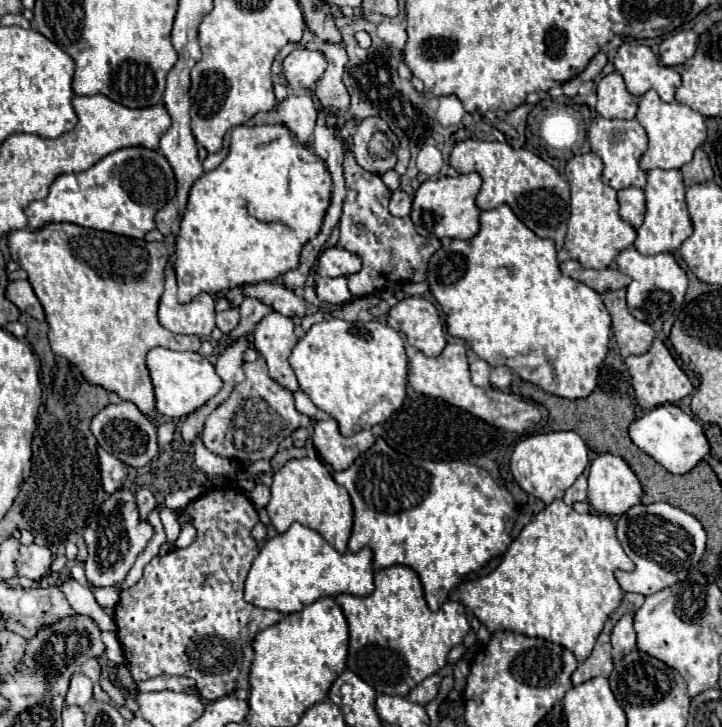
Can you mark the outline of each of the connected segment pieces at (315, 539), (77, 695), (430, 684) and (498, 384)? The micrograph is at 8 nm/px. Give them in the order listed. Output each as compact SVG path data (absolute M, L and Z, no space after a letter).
M294 523L286 533L268 539L252 569L246 577L244 599L262 609L274 609L280 613L296 613L322 597L336 597L350 593L366 597L374 591L374 567L372 551L368 547L358 553L338 553L328 541L314 529Z
M76 673L70 679L70 689L66 695L68 705L78 705L84 707L92 699L92 681L84 673Z
M430 675L428 679L424 679L424 683L416 685L416 687L408 693L408 699L410 699L412 703L420 703L420 705L430 703L430 701L438 695L440 681L442 681L440 675Z
M494 367L494 369L492 369L490 383L492 383L496 389L506 389L506 387L510 387L510 383L512 383L512 371L510 371L508 367Z

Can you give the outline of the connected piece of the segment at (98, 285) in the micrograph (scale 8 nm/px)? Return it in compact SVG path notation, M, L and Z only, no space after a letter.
M50 223L50 225L42 227L40 231L30 231L30 229L12 231L8 235L8 247L10 247L12 259L28 273L28 281L30 281L36 297L40 299L40 303L44 307L46 321L50 325L48 341L50 341L52 351L56 355L68 359L84 375L84 379L88 379L88 383L104 387L106 391L116 393L122 401L134 403L146 417L156 419L158 417L158 413L156 413L156 397L154 397L152 379L150 379L150 373L148 373L148 367L146 367L146 353L150 349L154 349L154 347L166 347L166 349L172 349L172 351L198 351L200 349L200 339L198 337L194 337L194 335L174 335L174 333L170 333L168 329L164 329L158 323L156 309L158 309L160 295L164 293L164 271L166 271L166 263L168 263L168 249L166 249L166 245L164 243L148 243L148 241L142 241L142 239L130 239L130 237L104 233L104 231L96 231L96 229L86 229L86 227L78 227L78 225L72 225L72 223Z

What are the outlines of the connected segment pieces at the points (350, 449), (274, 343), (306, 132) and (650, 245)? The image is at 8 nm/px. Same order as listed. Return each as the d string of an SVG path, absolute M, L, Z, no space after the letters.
M334 419L318 421L314 425L314 447L318 449L320 457L334 469L334 471L344 471L348 469L354 459L368 451L372 443L376 441L374 433L370 429L364 429L360 433L354 433L352 437L344 437L338 431L338 423Z
M270 313L266 315L254 329L254 347L256 351L268 361L268 371L280 387L288 389L290 393L296 393L298 381L296 375L288 363L288 355L296 345L296 335L294 335L294 323L292 319L280 315L280 313Z
M288 95L282 103L276 105L274 111L266 115L268 125L284 123L294 135L298 143L310 145L312 127L316 127L316 105L310 95Z
M652 169L648 173L648 183L644 187L646 193L646 217L642 227L638 229L638 237L634 241L634 247L642 255L658 255L658 253L672 253L680 249L680 245L692 235L694 227L686 209L684 199L684 179L678 169L664 171L664 169Z

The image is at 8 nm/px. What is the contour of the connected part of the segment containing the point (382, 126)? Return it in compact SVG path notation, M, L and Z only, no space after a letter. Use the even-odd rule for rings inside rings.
M368 117L368 119L364 119L364 121L356 127L356 133L354 133L354 137L352 137L352 153L354 153L354 157L356 157L356 163L358 163L360 167L364 167L366 171L384 175L386 171L394 169L394 165L396 165L396 153L394 153L394 151L396 151L396 137L394 137L394 133L388 129L388 125L386 125L382 119L378 119L378 117ZM376 131L382 131L384 135L388 135L388 139L390 139L392 145L394 145L394 149L388 153L386 159L376 159L376 157L372 157L372 153L370 153L370 141L372 141L372 137L374 137Z

